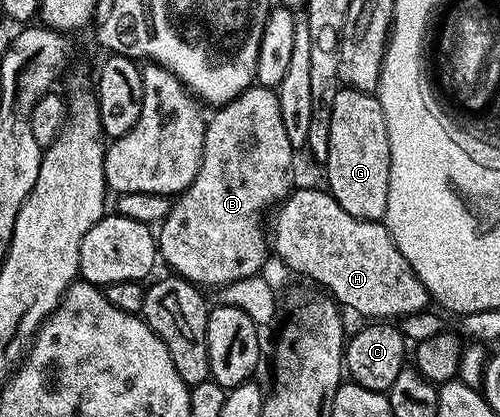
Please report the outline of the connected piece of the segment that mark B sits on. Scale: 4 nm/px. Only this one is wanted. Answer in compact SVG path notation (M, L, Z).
M252 85L216 111L219 112L207 119L205 149L197 177L174 200L171 212L157 227L158 258L162 262L164 259L178 278L188 279L203 289L222 289L233 281L254 279L262 272L259 270L269 256L265 216L291 194L291 174L295 171L296 152L289 145L285 124L281 122L279 96L272 88Z

